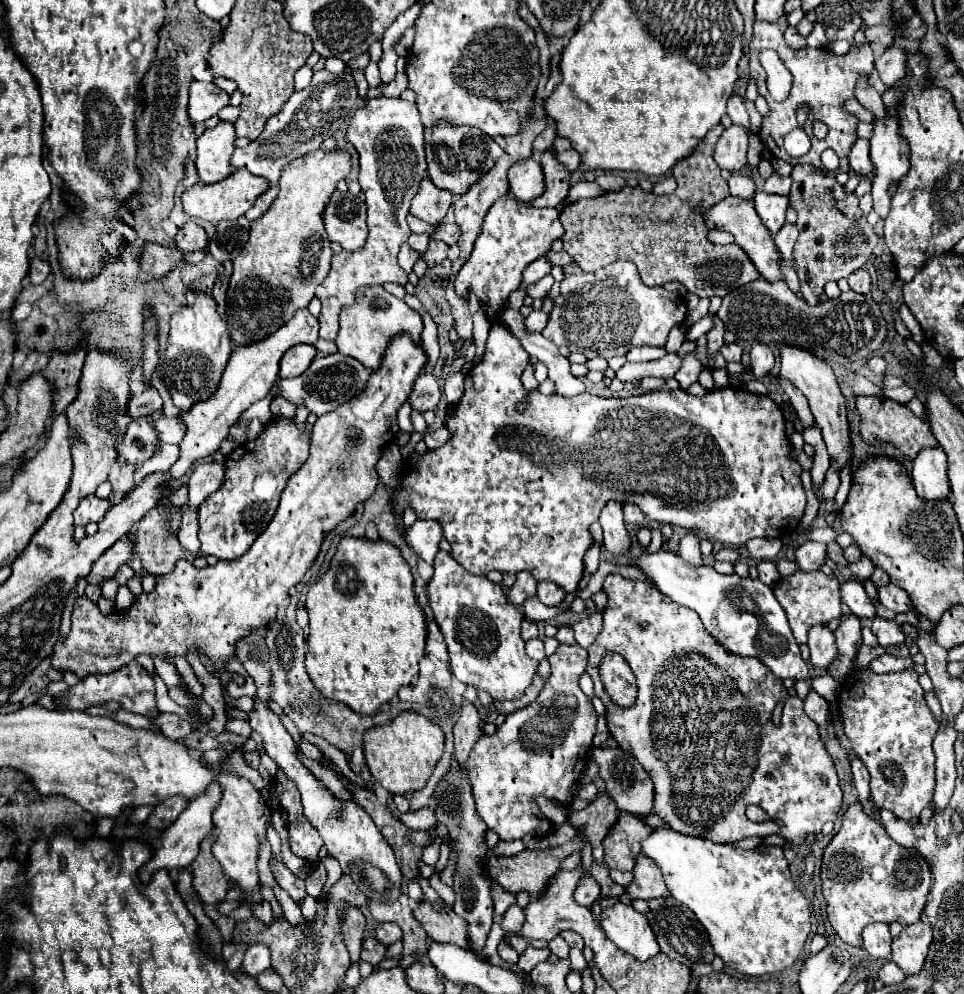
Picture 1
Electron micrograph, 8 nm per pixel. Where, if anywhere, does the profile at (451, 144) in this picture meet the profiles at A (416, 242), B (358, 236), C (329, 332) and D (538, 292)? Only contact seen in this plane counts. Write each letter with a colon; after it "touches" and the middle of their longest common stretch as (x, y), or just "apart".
A: apart
B: apart
C: touches (424, 152)
D: apart

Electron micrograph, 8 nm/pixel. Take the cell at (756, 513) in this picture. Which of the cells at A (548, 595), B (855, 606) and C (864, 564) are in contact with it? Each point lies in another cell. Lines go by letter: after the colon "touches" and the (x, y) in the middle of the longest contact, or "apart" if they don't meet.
A: touches (554, 583)
B: apart
C: apart

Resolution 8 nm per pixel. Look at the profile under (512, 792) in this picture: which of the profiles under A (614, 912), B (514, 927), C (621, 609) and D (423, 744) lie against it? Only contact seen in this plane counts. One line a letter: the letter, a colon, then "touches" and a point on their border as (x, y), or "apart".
A: apart
B: apart
C: touches (586, 660)
D: apart

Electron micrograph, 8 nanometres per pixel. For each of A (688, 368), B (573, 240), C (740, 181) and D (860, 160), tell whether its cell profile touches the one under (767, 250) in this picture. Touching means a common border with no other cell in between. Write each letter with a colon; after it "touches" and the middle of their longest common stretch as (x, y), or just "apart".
A: apart
B: touches (749, 258)
C: touches (741, 198)
D: apart

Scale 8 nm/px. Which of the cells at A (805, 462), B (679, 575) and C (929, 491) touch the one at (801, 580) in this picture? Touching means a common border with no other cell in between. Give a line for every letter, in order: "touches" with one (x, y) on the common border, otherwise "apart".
A: apart
B: touches (785, 616)
C: apart

